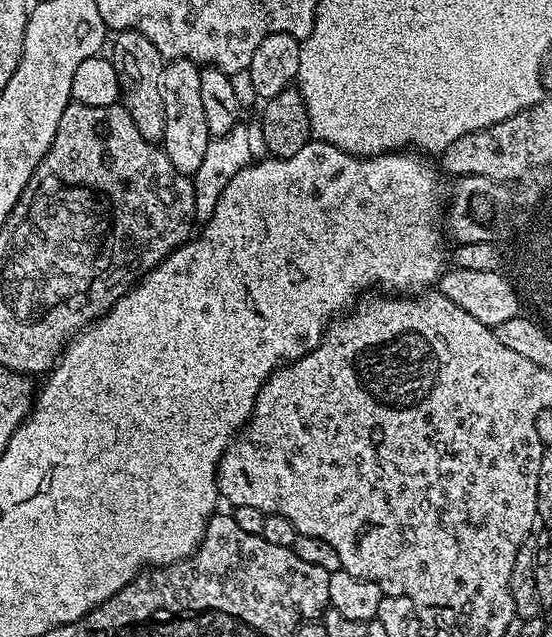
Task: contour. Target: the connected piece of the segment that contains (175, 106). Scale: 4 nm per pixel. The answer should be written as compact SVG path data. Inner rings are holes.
M175 58L167 61L162 67L160 96L164 104L164 136L161 147L166 151L168 160L176 172L193 176L203 163L212 135L208 132L208 120L204 117L204 104L200 97L199 63L187 58Z

